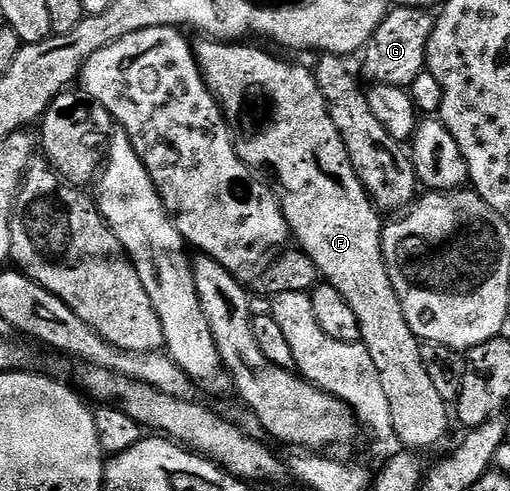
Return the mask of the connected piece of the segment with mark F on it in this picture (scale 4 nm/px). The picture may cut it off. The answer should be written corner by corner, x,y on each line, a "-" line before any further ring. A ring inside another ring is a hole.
246,42
205,43
206,44
195,43
193,45
194,56
198,59
198,69
202,72
202,77
208,86
208,90
214,93
214,96
218,100
218,104
222,108
223,116
226,117
227,121
229,121
237,131
239,128
239,130
243,132
243,136
241,137
239,135
236,140
238,157
241,158
246,165
254,169
255,173
261,174
263,177
269,178
272,181
273,187
278,193
278,201
282,204
282,213
290,227
291,237
293,237
295,241
298,239
299,242
302,243
299,244
301,251
306,252
308,258
312,258
312,262
318,267
319,273
321,273
329,283
333,284
336,290
342,292
344,302
348,302
348,306
352,306
352,314
358,316
362,340
366,345
368,354
374,356
376,370
380,370
380,378
384,382
384,395
388,398
388,407
392,409
392,430
394,431
396,440
399,440
399,442
402,443
399,445
405,446
409,451
426,454
426,451
428,451
429,448
436,447
446,436
446,408
448,408
448,401
444,398
440,398
436,394
436,385
428,378
428,370
424,370
422,359
420,358
422,344
416,339
412,326
406,324
404,306
400,306
396,290
390,284
388,270
382,263
383,221
374,220
376,209
373,203
368,202
365,190
362,189
358,183
358,175
351,169
348,150
342,146
340,134
334,131
332,118
326,114
324,94
318,92
316,78
312,75
309,67
294,68
294,64
290,60
270,60
268,53
253,52
248,46
249,43

